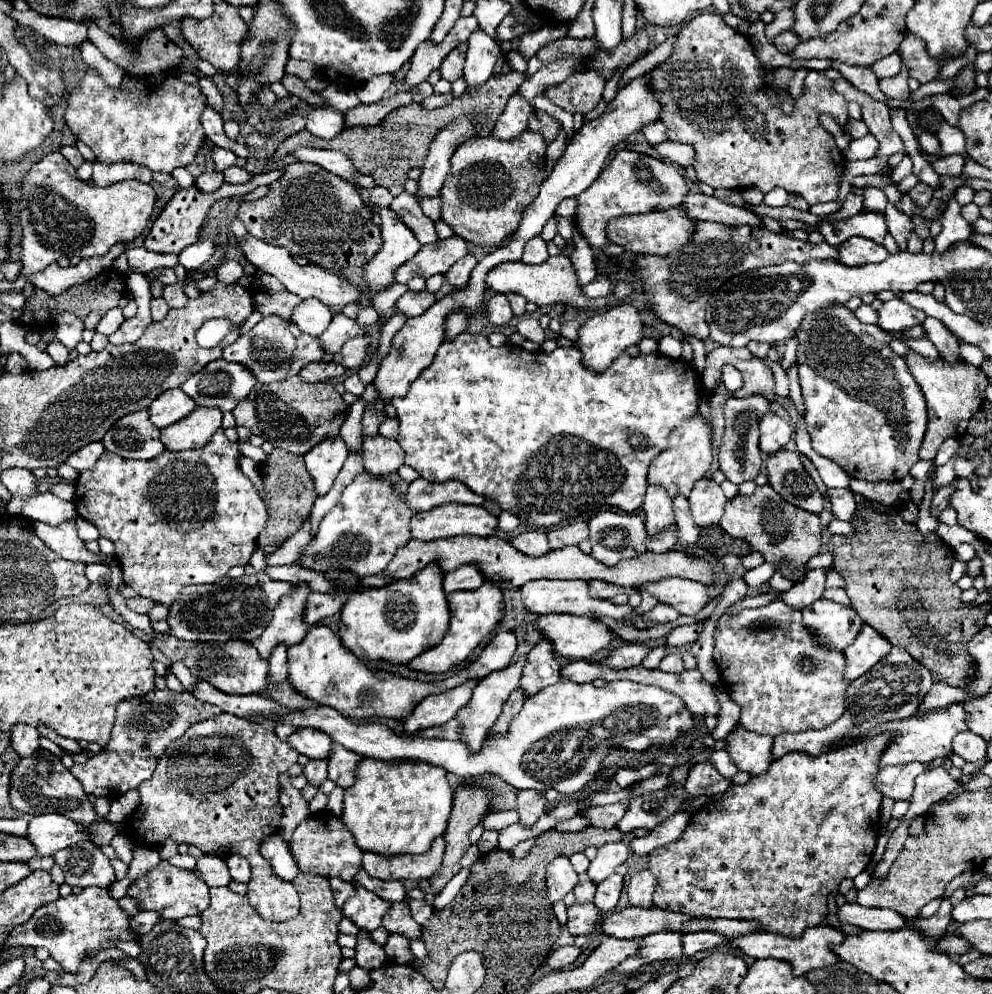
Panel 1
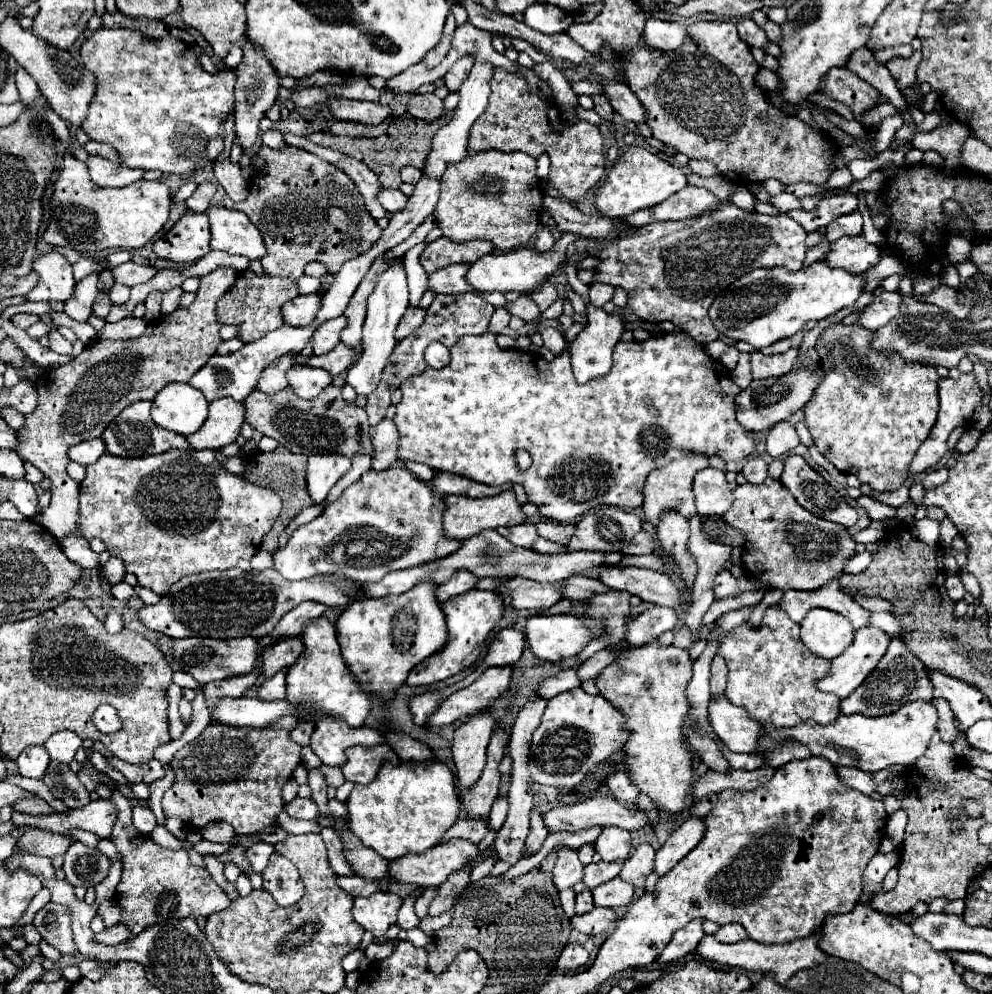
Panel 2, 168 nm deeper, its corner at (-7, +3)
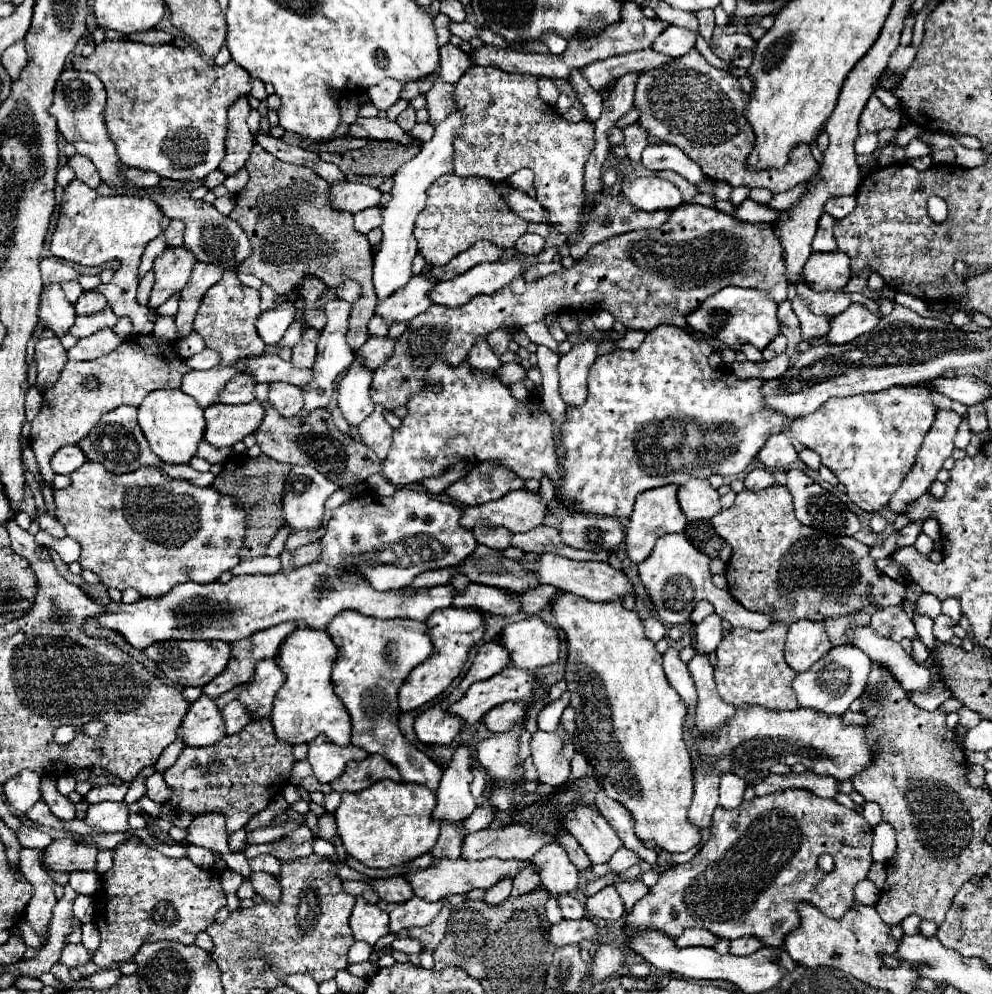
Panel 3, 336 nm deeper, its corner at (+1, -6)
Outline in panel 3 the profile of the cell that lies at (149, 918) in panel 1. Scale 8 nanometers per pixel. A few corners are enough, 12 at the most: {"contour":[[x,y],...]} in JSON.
{"contour":[[69,943],[61,953],[67,967],[89,963],[83,943]]}

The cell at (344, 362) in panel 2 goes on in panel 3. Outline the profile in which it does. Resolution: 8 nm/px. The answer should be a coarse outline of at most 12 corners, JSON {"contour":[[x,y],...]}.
{"contour":[[281,357],[239,359],[241,371],[259,383],[285,381],[303,387],[311,369],[297,369]]}

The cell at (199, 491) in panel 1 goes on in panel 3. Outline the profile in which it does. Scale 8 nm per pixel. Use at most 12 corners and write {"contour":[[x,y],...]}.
{"contour":[[87,461],[55,515],[105,587],[155,599],[241,561],[249,511]]}

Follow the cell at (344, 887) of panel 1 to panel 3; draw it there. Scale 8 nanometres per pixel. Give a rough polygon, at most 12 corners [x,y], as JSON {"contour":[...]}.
{"contour":[[345,881],[343,891],[367,903],[379,901],[365,881]]}

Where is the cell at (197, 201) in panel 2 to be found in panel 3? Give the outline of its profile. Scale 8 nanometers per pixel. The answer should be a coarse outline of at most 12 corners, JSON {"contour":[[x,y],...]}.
{"contour":[[173,219],[165,231],[167,245],[183,245],[185,223]]}

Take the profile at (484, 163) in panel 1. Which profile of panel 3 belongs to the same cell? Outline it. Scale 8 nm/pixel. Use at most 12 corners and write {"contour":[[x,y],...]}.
{"contour":[[441,175],[415,239],[445,265],[481,239],[513,249],[527,221],[485,177]]}

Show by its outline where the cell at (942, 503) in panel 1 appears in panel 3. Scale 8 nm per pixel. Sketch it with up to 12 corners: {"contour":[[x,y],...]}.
{"contour":[[913,521],[899,531],[897,547],[913,545],[923,521]]}

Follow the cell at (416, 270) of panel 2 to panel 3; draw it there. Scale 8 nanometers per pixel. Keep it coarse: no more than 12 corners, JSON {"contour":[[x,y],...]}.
{"contour":[[371,317],[369,335],[387,335],[389,323]]}

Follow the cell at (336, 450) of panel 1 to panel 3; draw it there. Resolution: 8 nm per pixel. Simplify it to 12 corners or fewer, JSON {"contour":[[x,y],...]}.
{"contour":[[295,465],[285,485],[285,525],[317,529],[337,485]]}

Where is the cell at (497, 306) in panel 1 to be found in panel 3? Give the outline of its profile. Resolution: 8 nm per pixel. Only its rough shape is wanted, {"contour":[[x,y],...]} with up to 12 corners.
{"contour":[[477,339],[469,351],[469,365],[495,373],[501,361],[487,339]]}

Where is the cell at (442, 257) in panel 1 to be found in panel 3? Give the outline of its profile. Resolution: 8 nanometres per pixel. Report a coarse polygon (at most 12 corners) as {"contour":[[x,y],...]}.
{"contour":[[477,241],[443,267],[429,267],[437,281],[449,281],[485,261],[499,261],[503,249]]}

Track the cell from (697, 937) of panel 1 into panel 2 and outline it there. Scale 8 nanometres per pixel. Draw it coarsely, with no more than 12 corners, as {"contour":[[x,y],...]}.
{"contour":[[737,924],[721,926],[717,940],[733,944],[747,940],[747,932]]}

